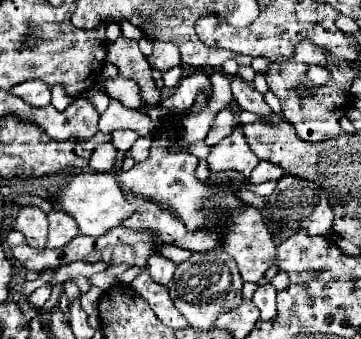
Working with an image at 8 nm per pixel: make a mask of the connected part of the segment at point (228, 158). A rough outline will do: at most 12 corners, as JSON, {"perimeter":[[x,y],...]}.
{"perimeter":[[241,129],[211,147],[211,173],[239,171],[259,165]]}

